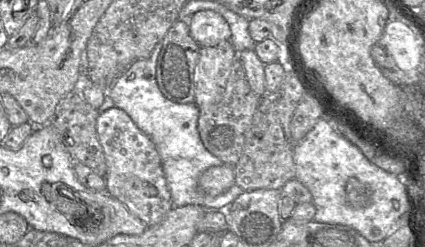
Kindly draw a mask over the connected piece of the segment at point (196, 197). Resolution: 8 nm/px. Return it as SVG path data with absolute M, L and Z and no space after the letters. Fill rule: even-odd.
M162 43L156 44L147 58L133 62L108 90L115 107L124 110L135 124L154 142L161 157L162 166L171 195L173 208L198 205L210 210L226 210L243 193L234 184L226 192L210 196L199 188L199 177L209 167L224 163L203 145L198 131L199 108L193 103L176 103L167 99L156 81L156 65Z

